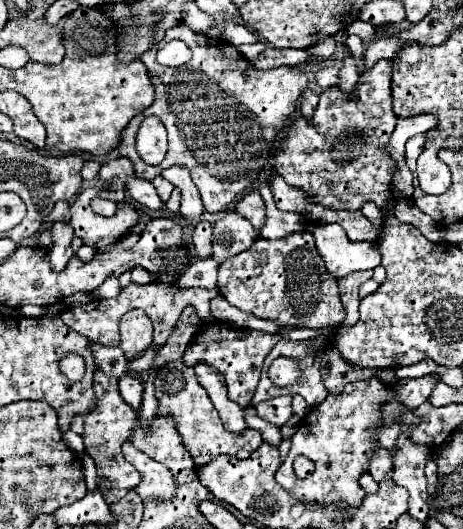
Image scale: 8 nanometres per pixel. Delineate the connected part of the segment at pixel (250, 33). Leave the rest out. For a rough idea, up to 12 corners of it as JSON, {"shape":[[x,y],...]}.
{"shape":[[227,21],[223,39],[231,45],[257,43],[253,29]]}

